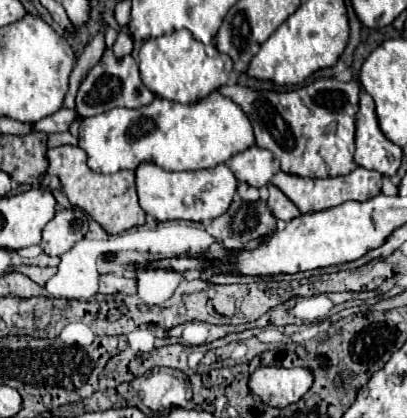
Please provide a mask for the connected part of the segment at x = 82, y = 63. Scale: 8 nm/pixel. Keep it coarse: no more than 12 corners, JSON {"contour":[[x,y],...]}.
{"contour":[[97,33],[79,55],[65,95],[65,107],[75,109],[75,95],[105,51]]}

